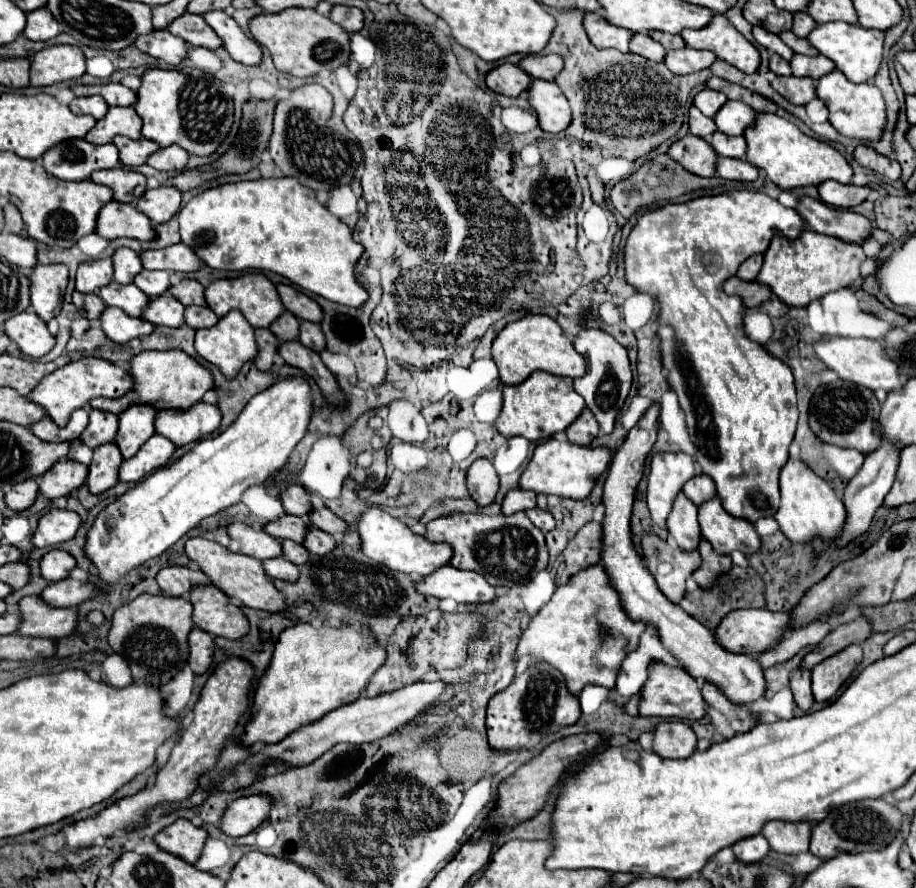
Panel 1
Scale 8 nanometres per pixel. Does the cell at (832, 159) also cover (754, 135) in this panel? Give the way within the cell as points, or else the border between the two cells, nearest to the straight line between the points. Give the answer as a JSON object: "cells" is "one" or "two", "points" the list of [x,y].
{"cells":"one","points":[[830,157],[796,149],[784,137]]}

